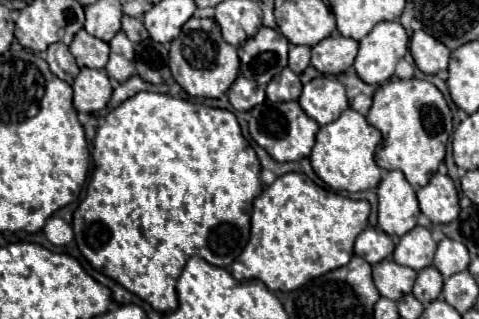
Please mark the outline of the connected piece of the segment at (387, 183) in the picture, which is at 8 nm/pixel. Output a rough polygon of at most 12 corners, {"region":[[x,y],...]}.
{"region":[[403,172],[377,188],[379,228],[403,236],[417,226],[417,196]]}

